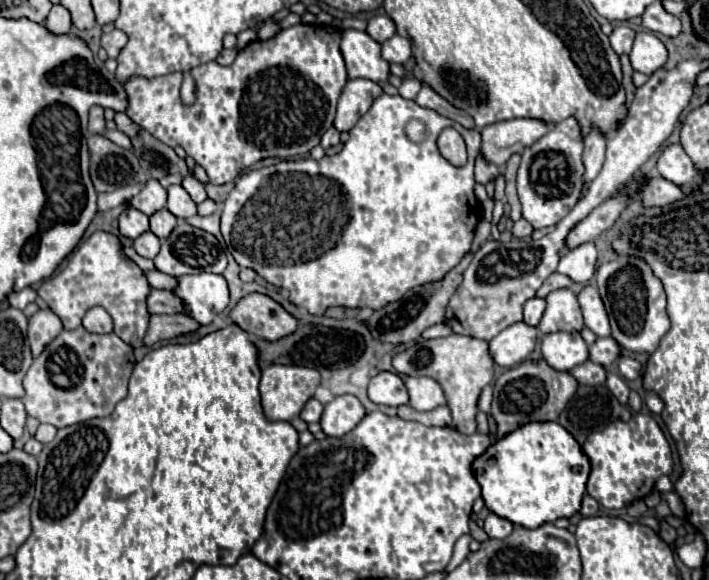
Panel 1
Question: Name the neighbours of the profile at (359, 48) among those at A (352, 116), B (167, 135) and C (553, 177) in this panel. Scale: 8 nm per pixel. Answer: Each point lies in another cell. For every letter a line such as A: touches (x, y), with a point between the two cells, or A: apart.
A: touches (366, 79)
B: touches (343, 56)
C: apart

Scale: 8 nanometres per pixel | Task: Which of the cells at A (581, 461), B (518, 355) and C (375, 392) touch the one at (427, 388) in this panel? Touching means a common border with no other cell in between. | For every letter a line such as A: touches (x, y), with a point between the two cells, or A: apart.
A: apart
B: apart
C: touches (407, 392)

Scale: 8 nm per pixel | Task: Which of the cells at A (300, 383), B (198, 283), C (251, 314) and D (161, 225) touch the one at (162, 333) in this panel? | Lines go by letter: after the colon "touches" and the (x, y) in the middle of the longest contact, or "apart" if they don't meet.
A: apart
B: touches (194, 319)
C: apart
D: apart

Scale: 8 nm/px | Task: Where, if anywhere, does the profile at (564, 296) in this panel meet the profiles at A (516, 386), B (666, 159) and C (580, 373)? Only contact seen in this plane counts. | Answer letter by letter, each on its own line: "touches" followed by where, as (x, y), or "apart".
A: apart
B: apart
C: apart

